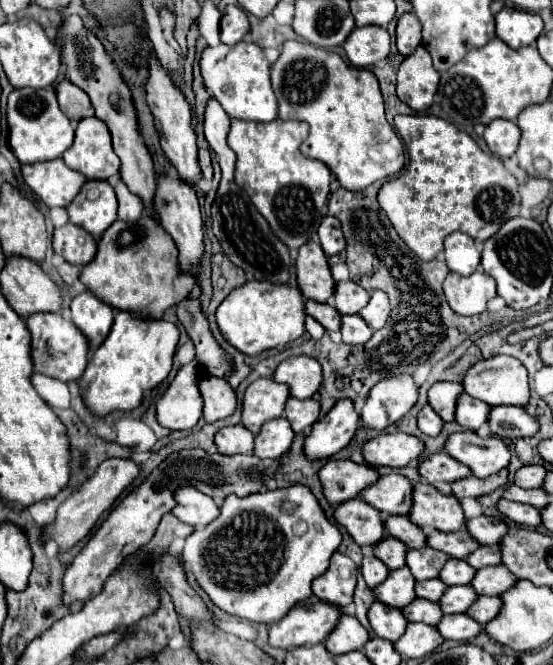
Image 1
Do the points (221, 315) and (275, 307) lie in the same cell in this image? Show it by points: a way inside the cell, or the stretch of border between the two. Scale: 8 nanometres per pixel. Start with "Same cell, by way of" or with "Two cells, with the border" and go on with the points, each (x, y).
Same cell, by way of (260, 321)

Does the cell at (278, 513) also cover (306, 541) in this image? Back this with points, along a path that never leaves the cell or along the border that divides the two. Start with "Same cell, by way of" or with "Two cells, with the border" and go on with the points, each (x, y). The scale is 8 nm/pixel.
Same cell, by way of (297, 542)

